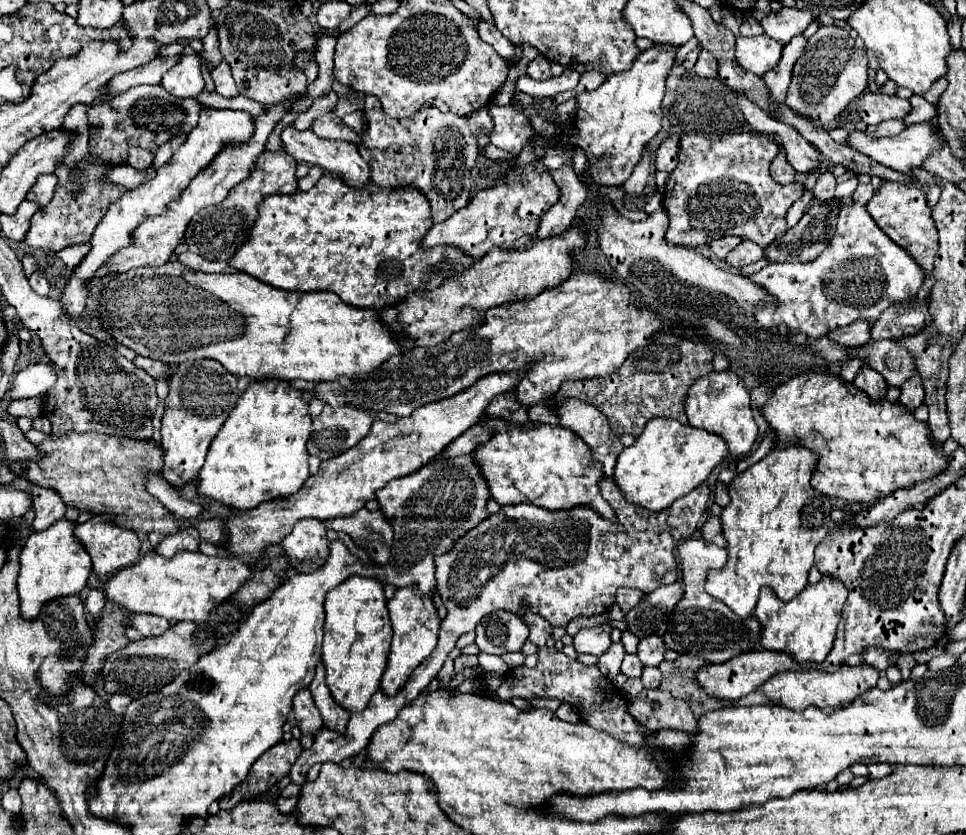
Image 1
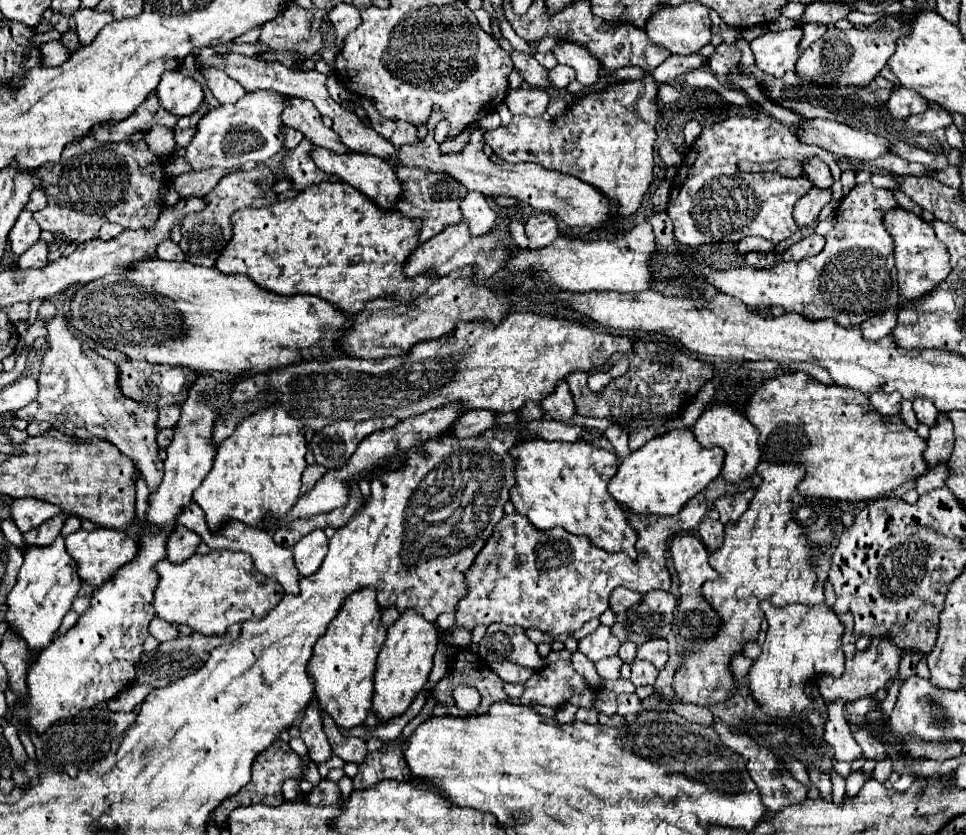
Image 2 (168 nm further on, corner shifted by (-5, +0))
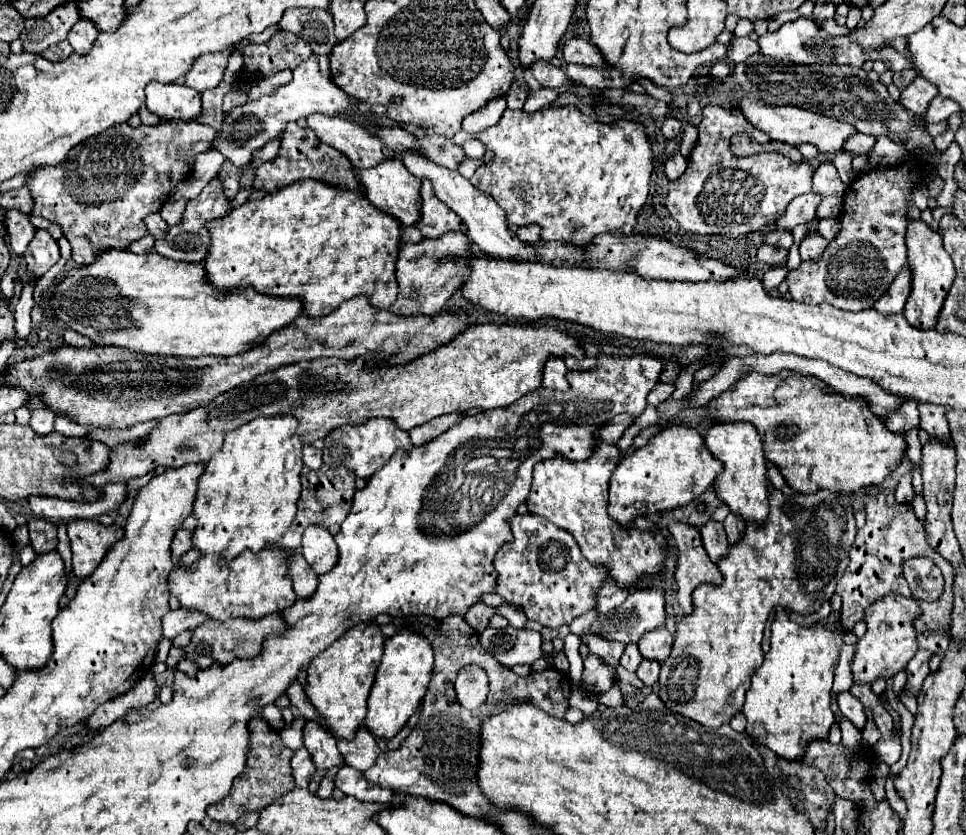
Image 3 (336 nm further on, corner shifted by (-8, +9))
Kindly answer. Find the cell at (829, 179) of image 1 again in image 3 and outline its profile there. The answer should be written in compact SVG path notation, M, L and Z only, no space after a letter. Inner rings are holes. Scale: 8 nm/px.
M810 191L810 193L804 193L804 195L798 195L784 211L784 215L776 221L776 227L778 229L786 229L786 231L792 231L798 223L808 223L816 217L816 209L822 201L822 195Z

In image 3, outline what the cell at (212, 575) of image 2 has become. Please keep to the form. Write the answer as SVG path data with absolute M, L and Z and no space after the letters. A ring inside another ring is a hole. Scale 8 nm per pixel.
M264 549L260 553L244 551L232 561L216 555L202 555L192 565L174 565L168 575L170 595L180 601L182 609L200 611L216 621L230 621L236 617L264 617L278 613L296 601L292 581L286 573L284 551Z

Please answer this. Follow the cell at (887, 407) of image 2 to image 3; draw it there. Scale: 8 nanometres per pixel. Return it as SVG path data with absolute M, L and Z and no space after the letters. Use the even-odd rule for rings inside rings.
M904 399L894 411L890 411L884 417L884 423L890 431L910 431L912 427L918 427L918 409L916 409L916 401L914 399Z

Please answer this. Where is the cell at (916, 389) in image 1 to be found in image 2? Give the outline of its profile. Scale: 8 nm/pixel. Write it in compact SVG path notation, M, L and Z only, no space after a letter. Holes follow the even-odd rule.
M917 398L917 400L913 402L913 410L915 410L917 422L921 422L921 424L925 424L925 426L929 426L929 428L937 422L939 412L937 412L937 408L933 406L933 402L931 402L931 400Z

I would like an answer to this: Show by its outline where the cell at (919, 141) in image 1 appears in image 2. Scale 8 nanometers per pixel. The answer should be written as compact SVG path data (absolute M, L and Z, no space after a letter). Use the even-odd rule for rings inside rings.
M825 118L797 124L795 136L799 142L819 146L841 160L873 160L889 152L889 142L885 138Z

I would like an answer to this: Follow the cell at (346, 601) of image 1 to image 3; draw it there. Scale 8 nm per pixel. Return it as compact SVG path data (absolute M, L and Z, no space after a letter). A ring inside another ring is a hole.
M374 621L356 623L308 665L308 685L304 691L324 717L322 725L340 739L352 739L366 719L366 701L374 683L374 673L382 659L384 641L386 637Z

